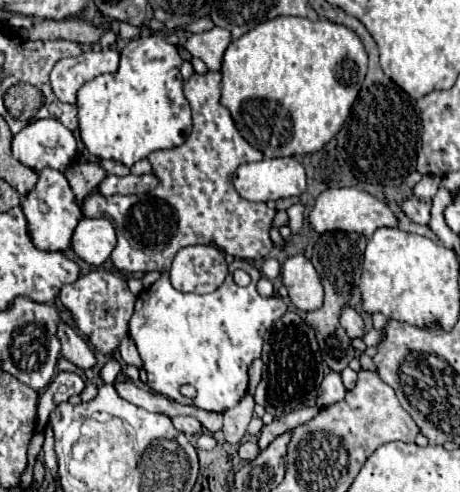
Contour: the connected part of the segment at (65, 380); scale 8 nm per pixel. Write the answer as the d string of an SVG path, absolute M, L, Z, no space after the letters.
M59 371L53 383L45 389L39 401L37 409L37 433L45 431L45 425L49 421L49 413L63 401L67 401L71 395L79 395L83 391L85 383L77 373L71 371Z

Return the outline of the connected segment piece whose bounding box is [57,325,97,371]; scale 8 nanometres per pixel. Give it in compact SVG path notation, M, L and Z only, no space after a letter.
M61 325L57 331L59 339L61 339L61 355L71 361L73 365L77 365L79 369L87 371L93 369L97 365L97 359L93 355L93 349L87 345L85 339L81 339L71 327Z

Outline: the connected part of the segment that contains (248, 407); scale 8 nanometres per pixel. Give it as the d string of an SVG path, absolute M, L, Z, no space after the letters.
M245 395L239 405L235 405L233 409L227 409L223 413L225 423L223 423L223 435L225 441L231 445L237 445L243 441L243 437L247 435L247 425L251 421L251 413L253 413L253 397Z

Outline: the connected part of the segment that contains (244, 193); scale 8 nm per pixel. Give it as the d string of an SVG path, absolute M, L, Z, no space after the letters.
M277 157L277 159L263 159L257 163L245 163L241 165L233 175L235 189L241 197L247 201L277 201L287 197L299 197L305 193L305 169L295 157Z

